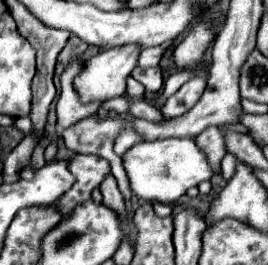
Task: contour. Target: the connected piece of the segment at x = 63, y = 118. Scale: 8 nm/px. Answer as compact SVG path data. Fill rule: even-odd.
M74 60L74 62L66 68L66 72L62 74L62 78L60 78L60 82L62 82L62 92L60 92L60 98L58 98L58 102L56 102L56 116L58 116L56 126L58 126L60 130L70 128L70 126L76 124L80 118L90 116L92 112L96 112L98 106L100 106L100 102L82 104L82 102L78 100L78 94L74 92L74 86L72 86L72 80L74 80L74 76L78 74L80 66L82 66L82 64L80 64L78 60Z

